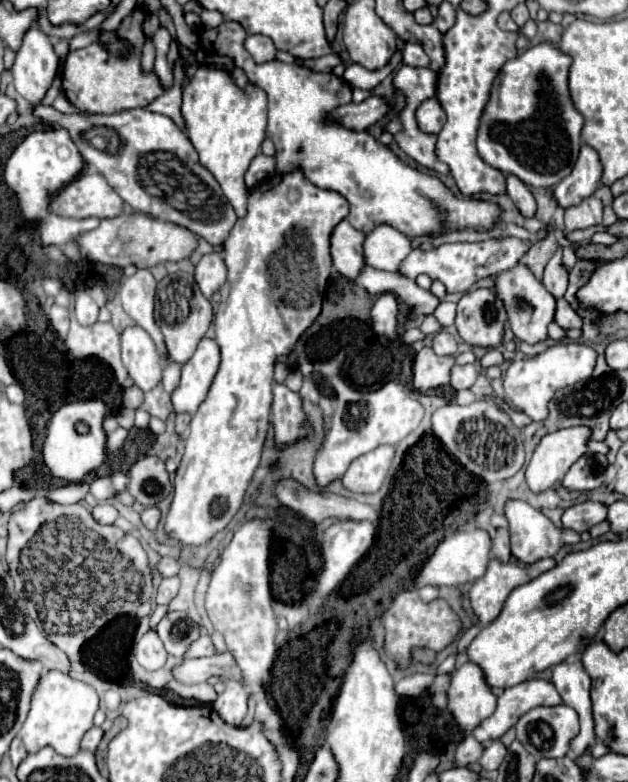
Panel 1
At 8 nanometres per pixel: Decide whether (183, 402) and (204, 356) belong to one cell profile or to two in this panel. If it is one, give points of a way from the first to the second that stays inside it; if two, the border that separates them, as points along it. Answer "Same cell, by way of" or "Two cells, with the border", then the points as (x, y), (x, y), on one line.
Same cell, by way of (192, 378)

